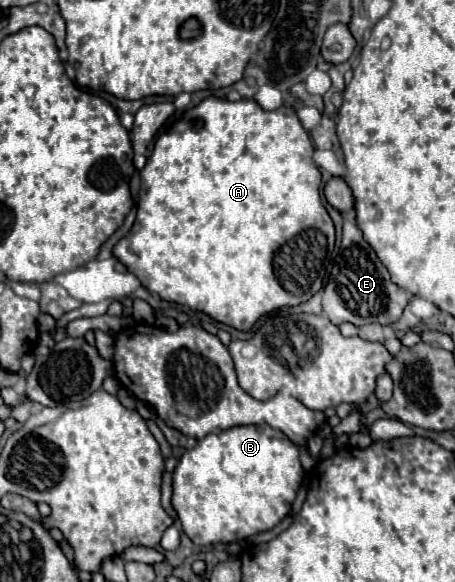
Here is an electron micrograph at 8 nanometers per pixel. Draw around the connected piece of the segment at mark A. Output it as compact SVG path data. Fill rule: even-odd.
M208 97L200 105L186 109L182 117L174 121L174 125L164 131L154 145L152 157L148 157L144 169L140 171L140 203L138 203L138 215L136 215L136 229L128 235L122 237L112 253L114 257L126 265L140 283L160 295L160 299L186 305L194 311L206 313L212 319L230 325L240 331L250 331L254 323L272 311L278 311L282 307L296 307L300 303L306 303L314 293L320 291L322 287L322 277L324 277L324 267L322 261L328 255L330 249L334 249L334 223L322 205L320 199L320 171L312 161L314 145L310 141L310 135L306 129L300 125L294 109L288 105L282 105L280 109L274 111L264 111L254 99L240 99L236 103L230 103L226 99L216 99Z

